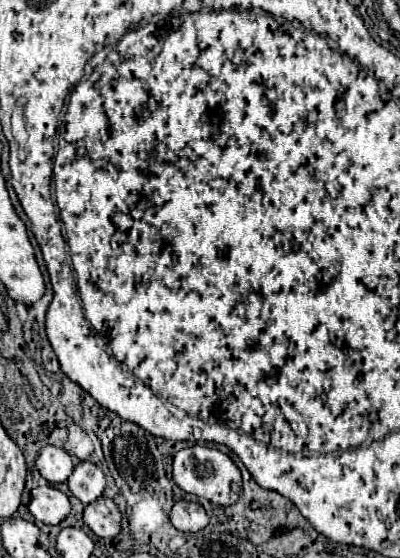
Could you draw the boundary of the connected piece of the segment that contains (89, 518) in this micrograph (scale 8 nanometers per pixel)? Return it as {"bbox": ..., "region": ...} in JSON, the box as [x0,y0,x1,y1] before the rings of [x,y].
{"bbox":[84,497,120,539],"region":[[[98,497],[84,507],[84,525],[90,527],[98,537],[112,539],[120,533],[120,511],[108,497]]]}

